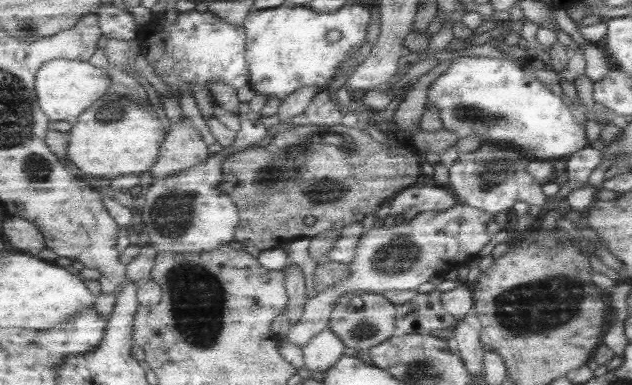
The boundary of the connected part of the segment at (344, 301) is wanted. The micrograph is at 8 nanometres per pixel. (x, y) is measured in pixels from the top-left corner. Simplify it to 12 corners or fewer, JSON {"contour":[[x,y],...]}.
{"contour":[[360,291],[337,300],[329,328],[346,347],[367,352],[395,334],[398,305]]}

